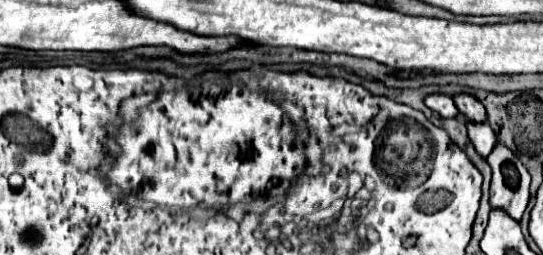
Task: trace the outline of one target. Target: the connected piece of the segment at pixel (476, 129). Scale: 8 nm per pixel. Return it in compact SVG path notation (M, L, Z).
M467 121L467 131L469 131L469 139L473 141L477 153L483 155L483 157L487 157L487 153L491 153L493 145L497 143L497 137L495 137L493 129L487 123Z

